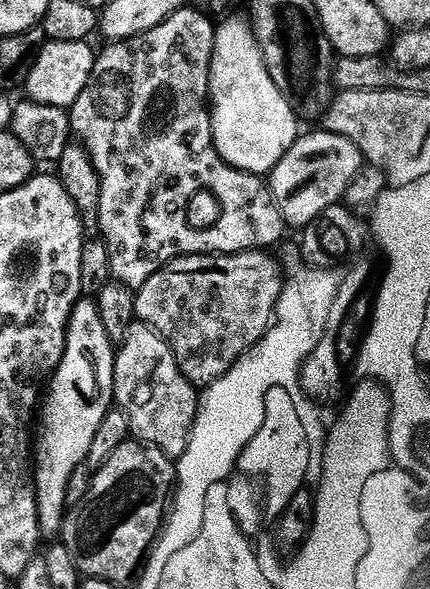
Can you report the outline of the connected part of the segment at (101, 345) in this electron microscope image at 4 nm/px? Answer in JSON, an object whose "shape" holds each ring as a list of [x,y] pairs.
{"shape":[[[89,298],[79,300],[69,320],[64,358],[50,380],[51,392],[43,402],[43,430],[40,429],[35,446],[36,512],[42,537],[48,538],[60,530],[73,476],[90,454],[109,404],[114,403],[115,360],[116,347],[105,330],[98,303]]]}

